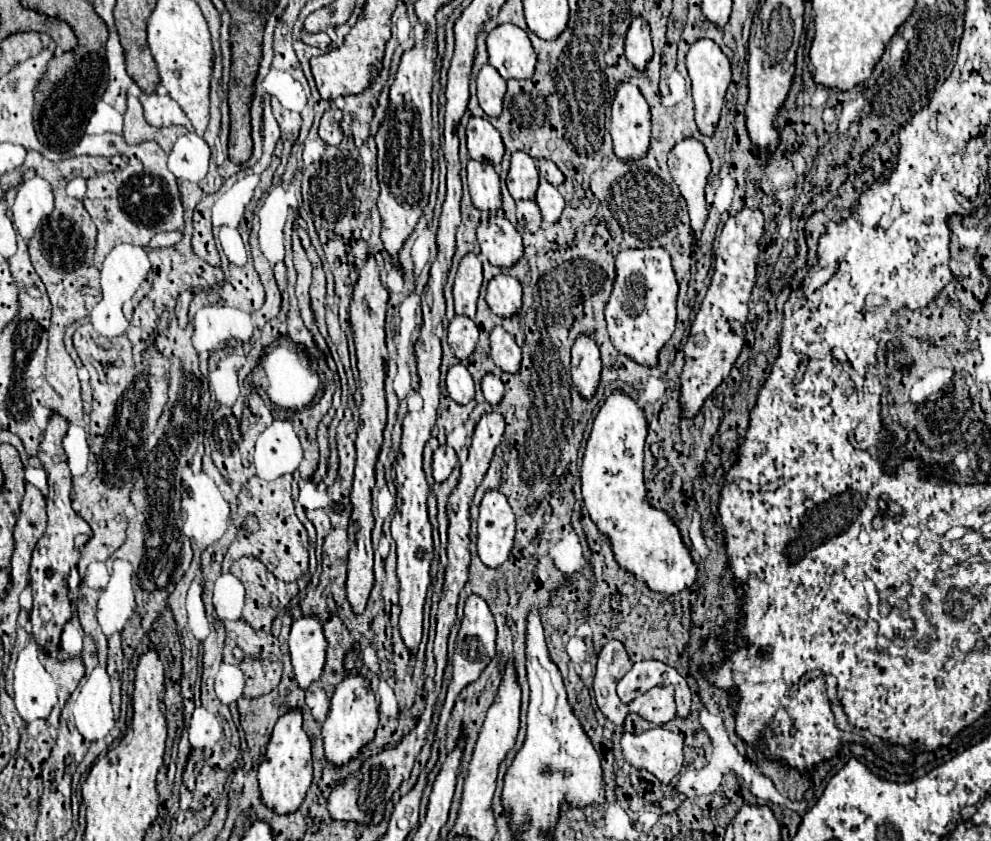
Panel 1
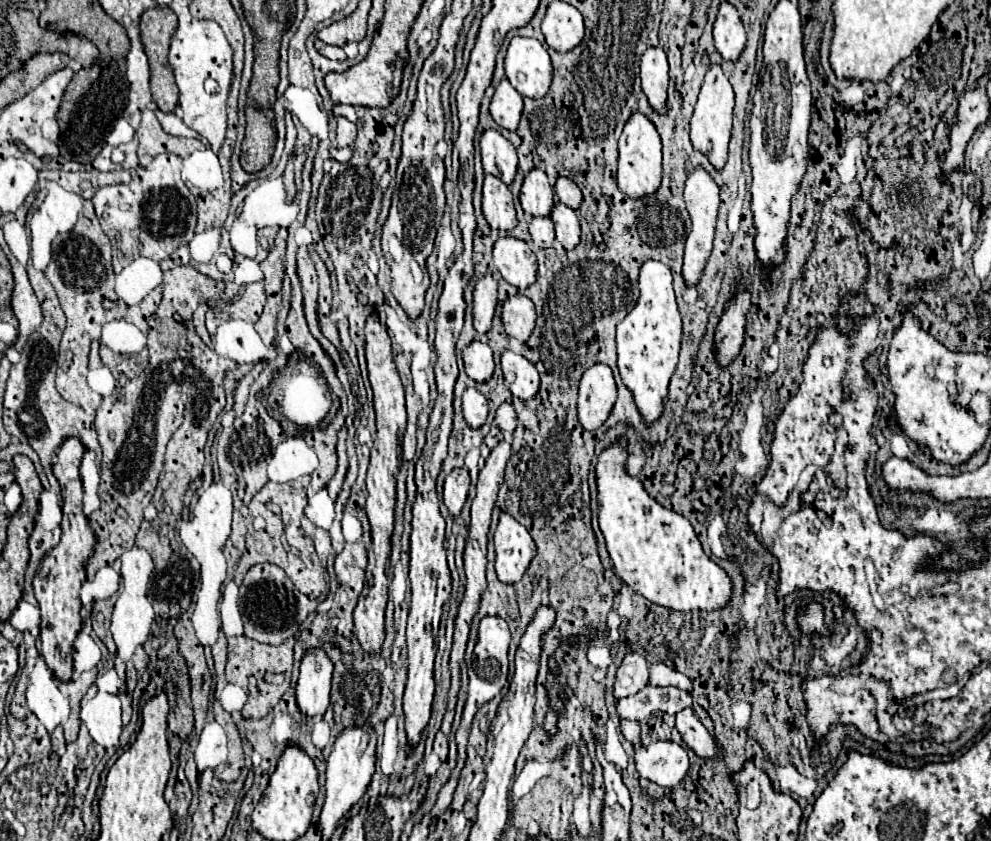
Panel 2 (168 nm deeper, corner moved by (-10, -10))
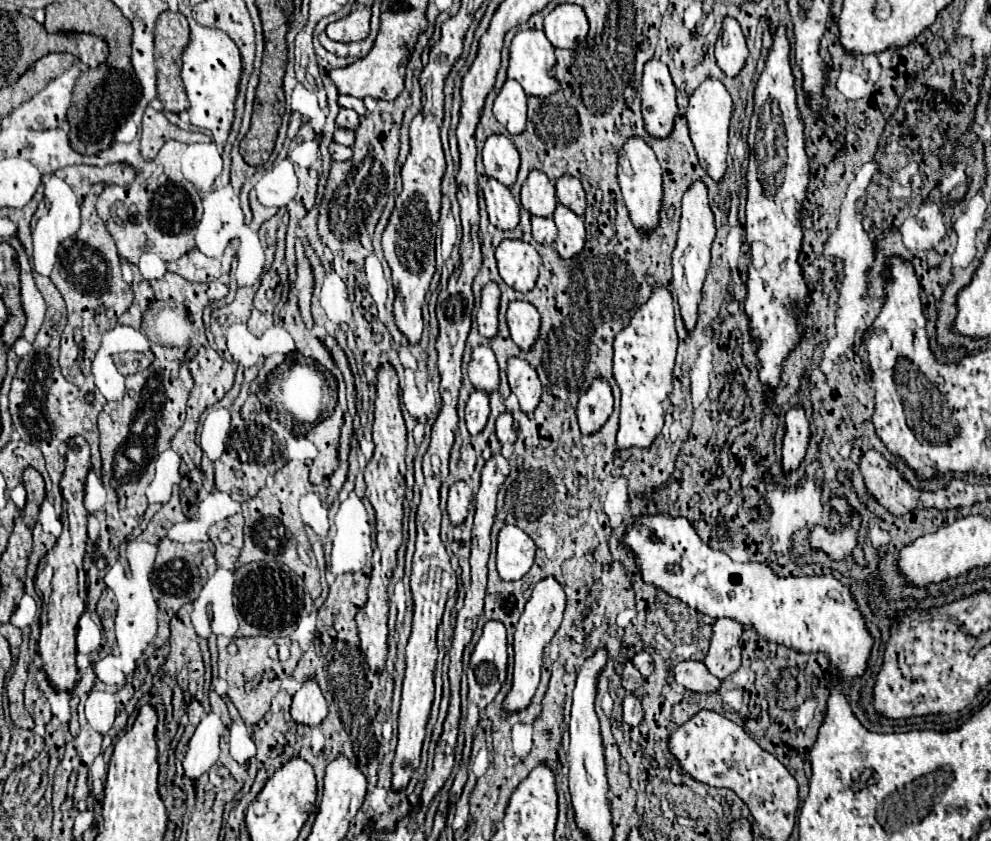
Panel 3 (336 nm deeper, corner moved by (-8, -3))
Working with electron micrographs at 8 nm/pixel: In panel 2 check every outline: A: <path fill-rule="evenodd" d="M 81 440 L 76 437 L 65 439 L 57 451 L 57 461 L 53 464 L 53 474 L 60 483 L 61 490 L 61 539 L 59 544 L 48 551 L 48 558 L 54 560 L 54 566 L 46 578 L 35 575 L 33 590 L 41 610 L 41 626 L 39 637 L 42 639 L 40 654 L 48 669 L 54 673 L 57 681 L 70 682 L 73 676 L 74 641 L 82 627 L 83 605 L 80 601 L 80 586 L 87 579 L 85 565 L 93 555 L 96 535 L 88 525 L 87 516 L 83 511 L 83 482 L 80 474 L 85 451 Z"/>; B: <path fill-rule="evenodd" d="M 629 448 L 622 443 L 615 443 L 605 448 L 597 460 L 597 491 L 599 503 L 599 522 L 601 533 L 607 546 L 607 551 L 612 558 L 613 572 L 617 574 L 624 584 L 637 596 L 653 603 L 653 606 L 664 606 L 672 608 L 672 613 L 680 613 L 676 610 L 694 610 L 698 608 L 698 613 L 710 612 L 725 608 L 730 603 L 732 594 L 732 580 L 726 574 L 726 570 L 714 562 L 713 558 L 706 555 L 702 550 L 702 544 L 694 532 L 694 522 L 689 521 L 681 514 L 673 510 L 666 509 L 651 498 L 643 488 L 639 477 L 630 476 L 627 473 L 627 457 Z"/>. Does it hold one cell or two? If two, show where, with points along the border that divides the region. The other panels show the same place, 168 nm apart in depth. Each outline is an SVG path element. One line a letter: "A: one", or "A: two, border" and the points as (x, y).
A: one
B: one

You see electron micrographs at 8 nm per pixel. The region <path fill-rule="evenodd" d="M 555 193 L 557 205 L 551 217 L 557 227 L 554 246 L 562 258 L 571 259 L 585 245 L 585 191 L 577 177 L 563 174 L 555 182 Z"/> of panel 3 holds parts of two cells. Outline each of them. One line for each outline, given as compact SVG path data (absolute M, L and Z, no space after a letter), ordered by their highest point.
M563 174L555 182L557 202L571 209L576 215L585 216L586 198L582 183L573 175Z
M557 202L553 217L557 227L555 249L564 259L577 256L583 249L586 239L585 222L581 215L576 215L568 207Z

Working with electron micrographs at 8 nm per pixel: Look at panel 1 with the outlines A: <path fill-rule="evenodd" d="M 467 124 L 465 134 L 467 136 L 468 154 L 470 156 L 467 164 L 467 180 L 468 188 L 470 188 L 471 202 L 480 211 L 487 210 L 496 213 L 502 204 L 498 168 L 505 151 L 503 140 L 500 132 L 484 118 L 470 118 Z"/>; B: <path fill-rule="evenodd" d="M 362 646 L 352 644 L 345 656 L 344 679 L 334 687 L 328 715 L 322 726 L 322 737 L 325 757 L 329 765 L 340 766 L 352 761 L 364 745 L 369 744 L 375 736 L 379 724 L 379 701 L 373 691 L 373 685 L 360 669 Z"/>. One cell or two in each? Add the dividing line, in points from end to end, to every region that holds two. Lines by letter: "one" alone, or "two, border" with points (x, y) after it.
A: two, border (470, 159), (488, 161), (497, 168)
B: one

